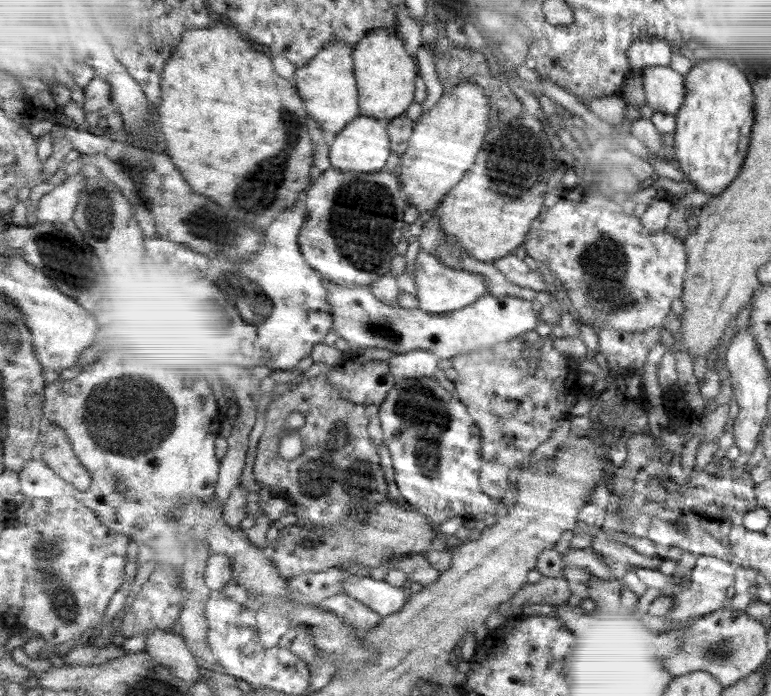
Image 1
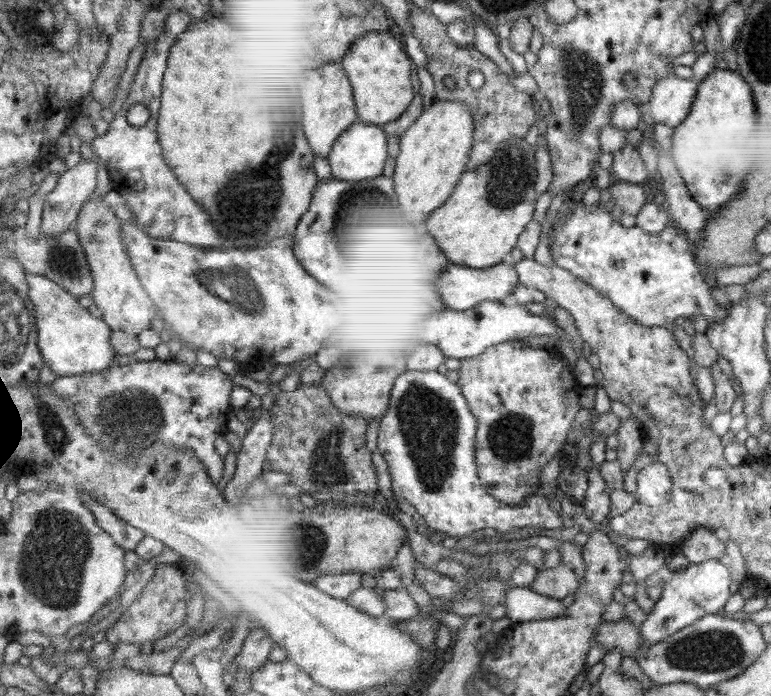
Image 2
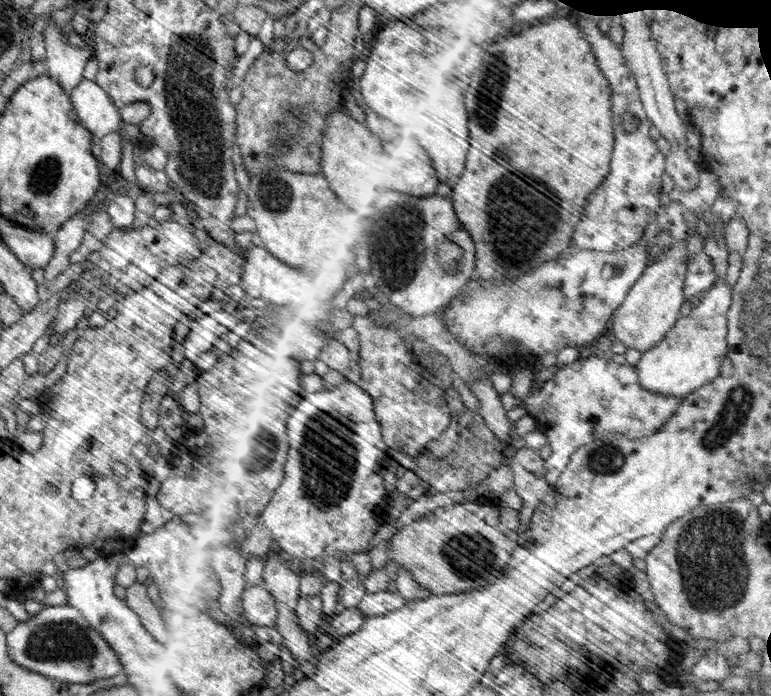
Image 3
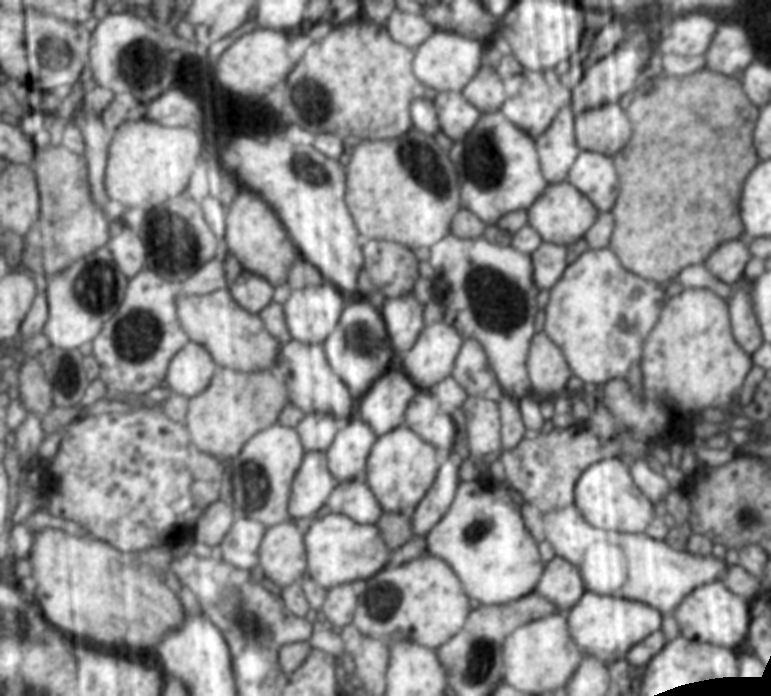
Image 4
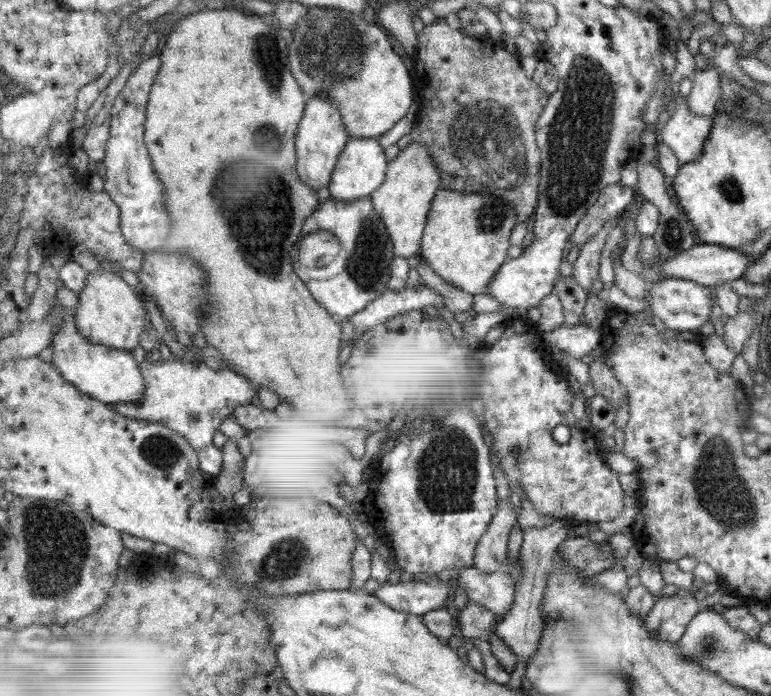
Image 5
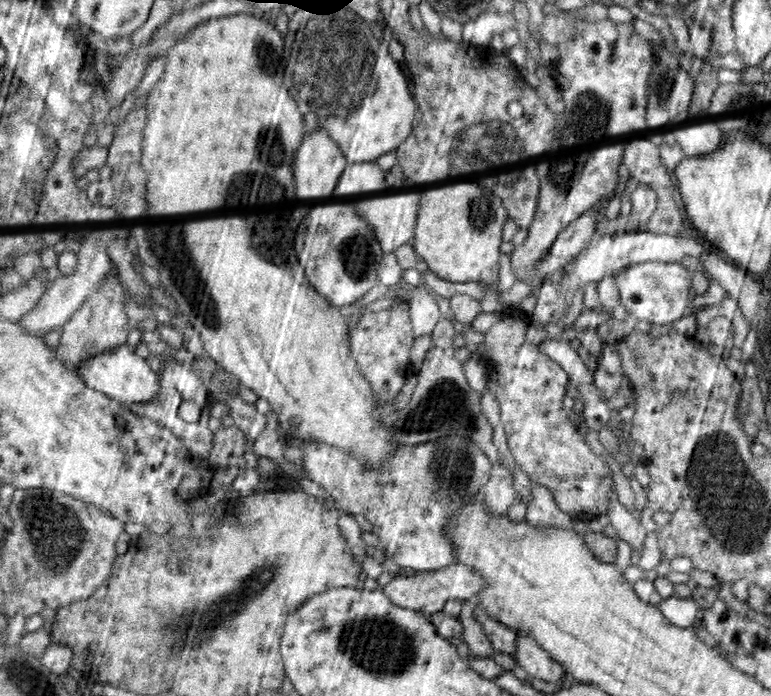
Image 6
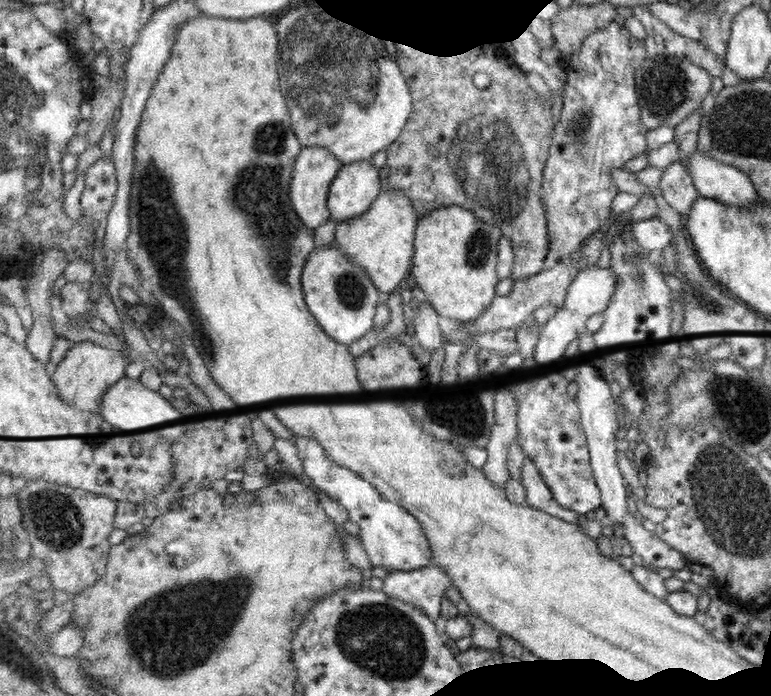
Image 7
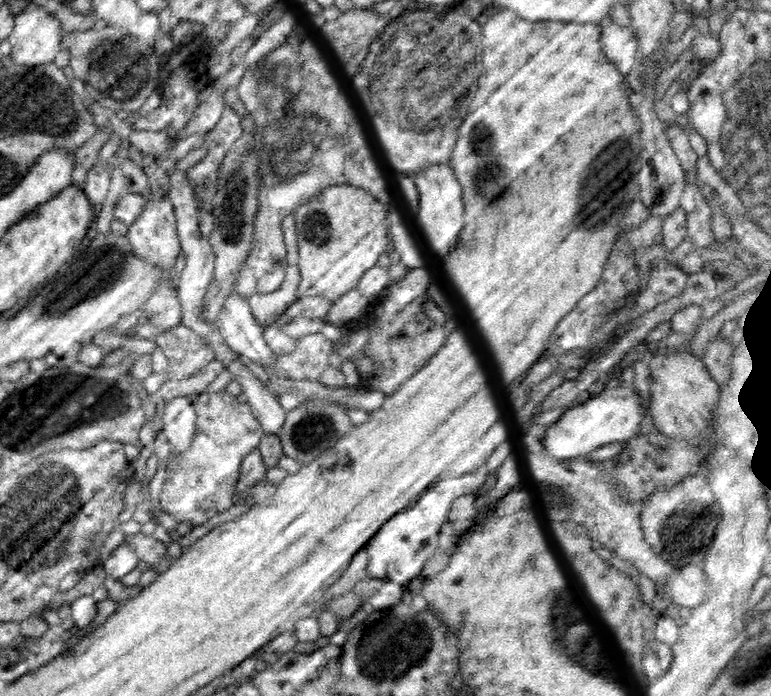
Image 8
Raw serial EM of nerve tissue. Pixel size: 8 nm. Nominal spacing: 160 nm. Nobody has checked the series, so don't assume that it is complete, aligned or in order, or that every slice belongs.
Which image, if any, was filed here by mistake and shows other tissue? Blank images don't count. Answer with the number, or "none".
4

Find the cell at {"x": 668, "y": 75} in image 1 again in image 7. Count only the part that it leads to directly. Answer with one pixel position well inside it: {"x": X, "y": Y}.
{"x": 714, "y": 180}

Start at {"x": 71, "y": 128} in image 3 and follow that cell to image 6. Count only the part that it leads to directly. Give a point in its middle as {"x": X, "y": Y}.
{"x": 735, "y": 197}

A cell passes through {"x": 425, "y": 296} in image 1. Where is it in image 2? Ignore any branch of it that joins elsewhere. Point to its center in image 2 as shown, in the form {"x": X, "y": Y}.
{"x": 462, "y": 289}

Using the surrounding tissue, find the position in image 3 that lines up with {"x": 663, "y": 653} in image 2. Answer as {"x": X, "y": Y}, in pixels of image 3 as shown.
{"x": 110, "y": 646}

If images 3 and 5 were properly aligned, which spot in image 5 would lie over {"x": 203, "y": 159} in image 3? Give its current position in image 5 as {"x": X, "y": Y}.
{"x": 570, "y": 166}

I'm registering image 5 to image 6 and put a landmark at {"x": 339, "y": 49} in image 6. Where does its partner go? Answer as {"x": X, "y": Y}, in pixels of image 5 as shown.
{"x": 337, "y": 37}

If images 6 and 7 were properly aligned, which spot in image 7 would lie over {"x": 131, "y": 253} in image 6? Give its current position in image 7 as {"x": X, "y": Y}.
{"x": 136, "y": 286}

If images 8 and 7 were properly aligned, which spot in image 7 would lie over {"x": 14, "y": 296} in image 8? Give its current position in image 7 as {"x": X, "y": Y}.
{"x": 767, "y": 314}

